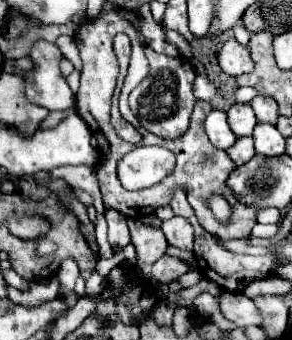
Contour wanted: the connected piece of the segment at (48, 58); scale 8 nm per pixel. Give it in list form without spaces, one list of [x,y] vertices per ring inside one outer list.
[[[35,42],[31,50],[33,70],[25,74],[25,96],[47,110],[67,110],[73,106],[73,92],[59,70],[61,50],[51,42]]]

